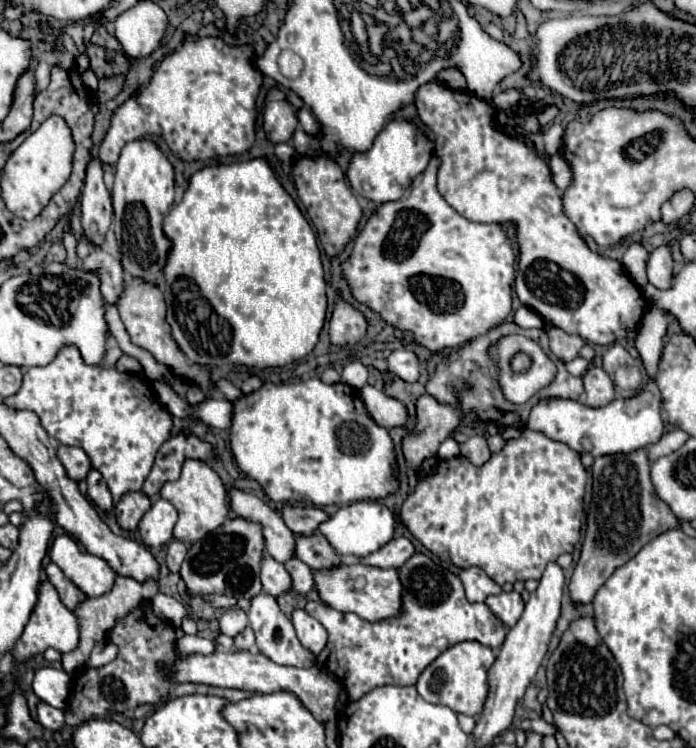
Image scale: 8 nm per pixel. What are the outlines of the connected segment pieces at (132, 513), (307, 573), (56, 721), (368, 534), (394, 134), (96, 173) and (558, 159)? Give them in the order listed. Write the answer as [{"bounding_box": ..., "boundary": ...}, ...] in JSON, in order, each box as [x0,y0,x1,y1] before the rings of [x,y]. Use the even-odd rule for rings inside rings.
[{"bounding_box":[116,492,152,534],"boundary":[[[128,492],[122,496],[122,500],[116,506],[116,522],[124,532],[136,534],[138,522],[142,520],[142,514],[152,506],[150,498],[146,498],[140,492]]]},{"bounding_box":[284,558,314,596],"boundary":[[[290,558],[288,562],[284,562],[284,568],[288,570],[288,574],[292,578],[292,590],[298,596],[306,596],[310,592],[310,588],[314,586],[312,570],[304,562],[300,562],[298,558]]]},{"bounding_box":[36,702,64,732],"boundary":[[[38,702],[38,708],[36,708],[36,714],[38,714],[38,722],[50,730],[50,732],[56,732],[56,730],[62,730],[64,726],[64,712],[46,704],[46,702]]]},{"bounding_box":[318,502,394,558],"boundary":[[[354,502],[354,504],[342,506],[334,514],[330,514],[328,520],[322,522],[322,526],[318,526],[318,532],[330,542],[330,546],[334,546],[334,552],[338,556],[364,558],[366,554],[372,554],[374,550],[382,548],[386,542],[392,540],[394,516],[380,502]]]},{"bounding_box":[348,120,434,204],"boundary":[[[390,120],[384,126],[384,130],[378,134],[378,138],[374,140],[368,152],[352,156],[352,162],[348,168],[348,180],[354,192],[374,200],[376,204],[398,200],[404,196],[412,180],[420,172],[424,172],[432,154],[434,154],[434,142],[426,138],[422,130],[418,130],[414,124],[406,120]]]},{"bounding_box":[80,158,112,246],"boundary":[[[94,158],[86,170],[86,182],[80,196],[82,232],[92,246],[102,246],[112,220],[112,198],[102,180],[100,160]]]},{"bounding_box":[550,154,572,190],"boundary":[[[558,154],[558,156],[552,156],[552,158],[550,158],[550,170],[552,170],[554,184],[556,184],[560,190],[566,190],[566,186],[570,186],[570,182],[572,182],[570,164]]]}]

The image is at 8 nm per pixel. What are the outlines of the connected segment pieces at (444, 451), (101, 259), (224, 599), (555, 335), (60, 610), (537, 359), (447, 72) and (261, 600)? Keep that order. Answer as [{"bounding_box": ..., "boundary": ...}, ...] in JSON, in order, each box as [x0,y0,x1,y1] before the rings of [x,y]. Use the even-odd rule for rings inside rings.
[{"bounding_box":[438,436,460,458],"boundary":[[[448,436],[448,438],[440,444],[440,448],[438,448],[438,458],[454,458],[454,456],[458,456],[458,454],[460,454],[458,442],[456,442],[452,436]]]},{"bounding_box":[82,249,124,306],"boundary":[[[95,249],[84,258],[82,270],[96,270],[100,280],[102,280],[102,296],[108,304],[116,306],[118,298],[122,296],[124,290],[124,270],[118,260],[114,260],[110,254],[104,250]]]},{"bounding_box":[204,596,236,609],"boundary":[[[204,596],[204,600],[208,600],[214,608],[229,609],[236,606],[236,600],[228,596]]]},{"bounding_box":[548,328,584,362],"boundary":[[[548,328],[548,336],[550,336],[550,350],[554,352],[556,358],[560,358],[562,362],[574,360],[580,352],[580,348],[584,346],[584,340],[576,334],[568,334],[560,328]]]},{"bounding_box":[12,581,80,664],"boundary":[[[49,581],[40,582],[37,595],[38,599],[29,622],[12,650],[15,663],[21,664],[32,660],[32,658],[43,654],[46,648],[56,648],[62,654],[72,652],[80,640],[78,638],[78,618],[74,618],[74,612],[70,612],[66,606],[62,606],[54,586]]]},{"bounding_box":[500,342,556,404],"boundary":[[[536,342],[530,346],[530,350],[534,350],[534,354],[530,352],[532,364],[528,372],[516,374],[510,366],[500,366],[500,386],[504,390],[504,396],[514,404],[524,404],[540,388],[550,384],[556,376],[554,362],[542,352],[542,348]]]},{"bounding_box":[436,66,466,90],"boundary":[[[456,66],[444,68],[442,72],[438,72],[436,78],[440,82],[446,82],[446,86],[450,86],[452,90],[466,90],[466,78],[464,78],[464,74]]]},{"bounding_box":[248,592,314,668],"boundary":[[[264,592],[254,596],[252,602],[250,602],[250,608],[248,608],[248,618],[250,618],[250,626],[252,626],[254,634],[256,634],[256,644],[258,644],[260,652],[264,656],[268,656],[276,664],[296,666],[296,668],[310,668],[314,654],[310,654],[310,650],[306,650],[300,644],[300,640],[296,638],[292,622],[278,608],[276,598],[270,598],[270,594],[264,594]]]}]

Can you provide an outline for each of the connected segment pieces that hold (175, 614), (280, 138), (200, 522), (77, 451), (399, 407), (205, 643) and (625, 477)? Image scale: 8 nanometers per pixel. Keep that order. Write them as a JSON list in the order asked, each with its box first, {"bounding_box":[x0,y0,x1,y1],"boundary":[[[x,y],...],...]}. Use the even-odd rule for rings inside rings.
[{"bounding_box":[150,594,188,626],"boundary":[[[156,594],[150,600],[150,604],[152,604],[154,614],[158,618],[162,618],[162,622],[166,622],[170,626],[180,626],[182,618],[188,614],[188,610],[180,602],[176,602],[174,598],[170,598],[166,594]]]},{"bounding_box":[264,88,298,144],"boundary":[[[276,88],[270,90],[264,114],[272,114],[272,116],[264,116],[266,138],[272,140],[272,144],[288,142],[298,126],[298,118],[296,118],[296,110],[284,100],[284,94],[280,90]]]},{"bounding_box":[160,460,228,544],"boundary":[[[186,460],[182,464],[180,478],[166,482],[160,490],[160,496],[166,498],[178,510],[178,522],[174,526],[174,538],[186,544],[202,540],[210,530],[218,528],[228,516],[228,494],[220,476],[202,460]]]},{"bounding_box":[56,444,92,482],"boundary":[[[60,444],[58,450],[56,450],[56,454],[58,454],[58,460],[64,464],[68,476],[72,480],[76,480],[76,482],[84,480],[86,474],[88,474],[88,470],[92,468],[92,464],[90,464],[90,460],[88,460],[88,456],[86,456],[86,452],[82,448]]]},{"bounding_box":[362,384,408,428],"boundary":[[[366,384],[362,390],[362,402],[368,410],[368,414],[384,428],[396,428],[396,426],[404,426],[408,420],[408,410],[406,406],[396,400],[386,396],[382,390]]]},{"bounding_box":[176,636,214,658],"boundary":[[[182,636],[176,640],[176,650],[178,650],[180,658],[186,658],[190,654],[212,654],[214,644],[206,638],[198,638],[198,636]]]},{"bounding_box":[570,450,678,602],"boundary":[[[646,450],[630,454],[600,456],[592,466],[594,492],[586,522],[586,540],[580,560],[570,580],[570,596],[574,602],[592,602],[598,588],[612,576],[612,572],[634,558],[644,544],[658,534],[678,528],[678,518],[670,512],[666,502],[654,494],[650,482],[650,460]]]}]

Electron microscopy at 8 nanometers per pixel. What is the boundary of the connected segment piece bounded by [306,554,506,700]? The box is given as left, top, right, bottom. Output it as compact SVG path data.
M414 554L410 560L406 560L398 568L398 576L402 582L402 614L398 618L388 618L382 622L368 622L358 618L356 614L350 612L338 612L322 602L308 602L306 612L314 616L326 630L328 630L328 644L326 648L316 656L316 664L328 672L332 672L338 682L344 686L348 692L350 700L358 700L370 690L386 684L396 684L396 686L410 686L416 684L420 672L434 660L438 658L444 650L450 646L464 642L464 640L478 640L480 644L496 650L502 646L506 638L504 626L498 622L498 618L490 612L486 604L472 604L464 596L462 582L456 574L450 570L442 568L434 560L430 560L426 554Z

